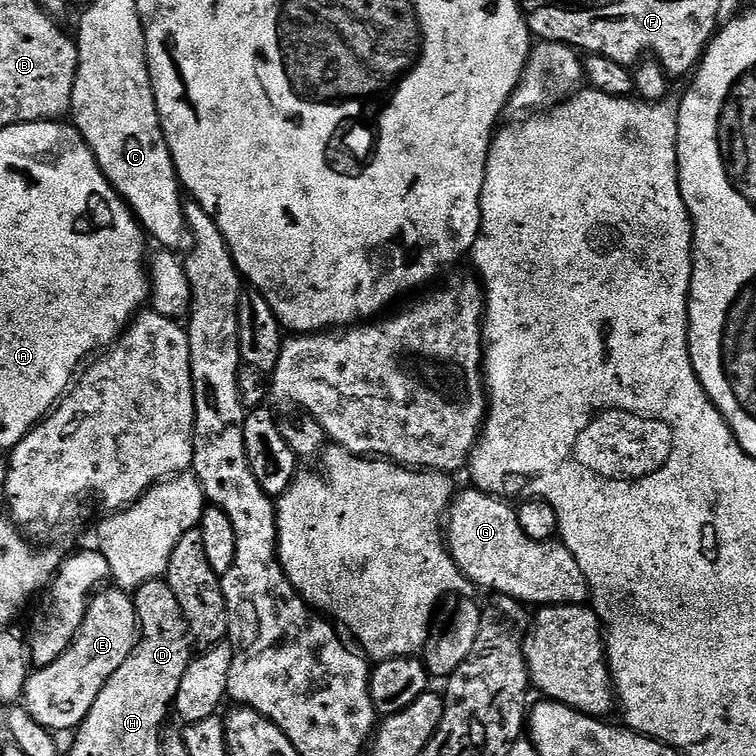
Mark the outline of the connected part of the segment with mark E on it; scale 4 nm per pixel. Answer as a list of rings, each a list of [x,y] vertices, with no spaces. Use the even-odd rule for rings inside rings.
[[[109,586],[105,592],[95,593],[88,603],[86,616],[76,635],[76,639],[71,643],[69,649],[58,659],[45,668],[33,671],[28,677],[26,691],[26,707],[28,713],[35,718],[39,724],[46,726],[53,734],[60,732],[71,733],[80,727],[80,724],[90,714],[102,686],[114,674],[114,670],[123,665],[138,644],[140,629],[135,604],[131,595],[123,588]]]

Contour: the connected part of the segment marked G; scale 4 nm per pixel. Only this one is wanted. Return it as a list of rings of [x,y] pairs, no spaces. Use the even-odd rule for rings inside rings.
[[[468,486],[453,499],[446,517],[446,543],[461,574],[473,585],[519,600],[525,606],[584,604],[590,589],[574,554],[563,542],[528,538],[519,525],[517,509],[508,504],[475,486]]]

